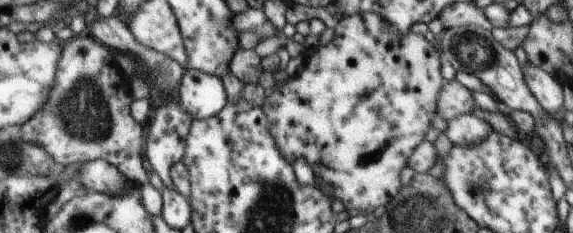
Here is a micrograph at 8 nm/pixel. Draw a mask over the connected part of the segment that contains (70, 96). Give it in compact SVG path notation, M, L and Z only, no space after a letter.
M86 33L75 40L69 39L59 61L57 82L50 101L23 125L23 130L44 146L61 166L75 166L75 162L86 163L95 159L114 164L126 177L138 181L145 210L151 215L160 215L162 195L149 183L150 176L143 166L141 152L145 146L145 130L131 116L131 102L134 100L131 83L121 72L115 54L104 45Z

